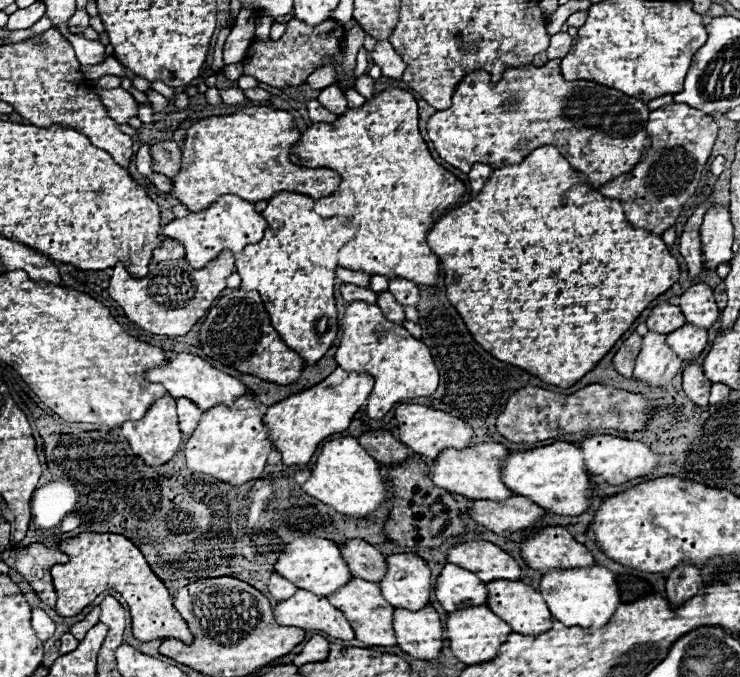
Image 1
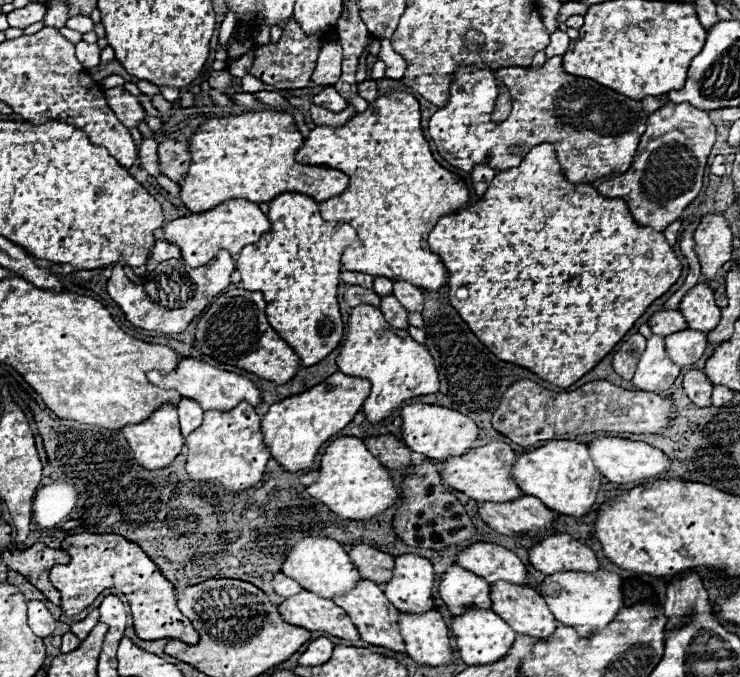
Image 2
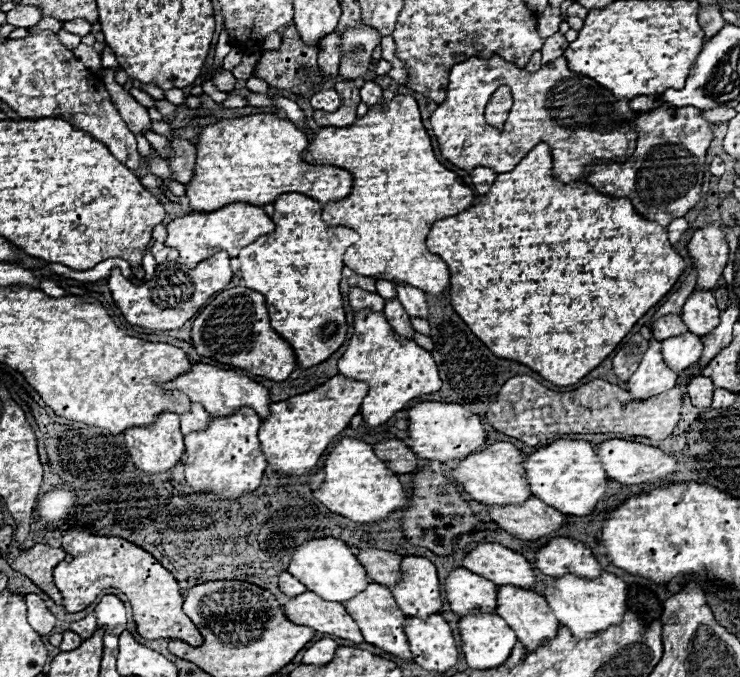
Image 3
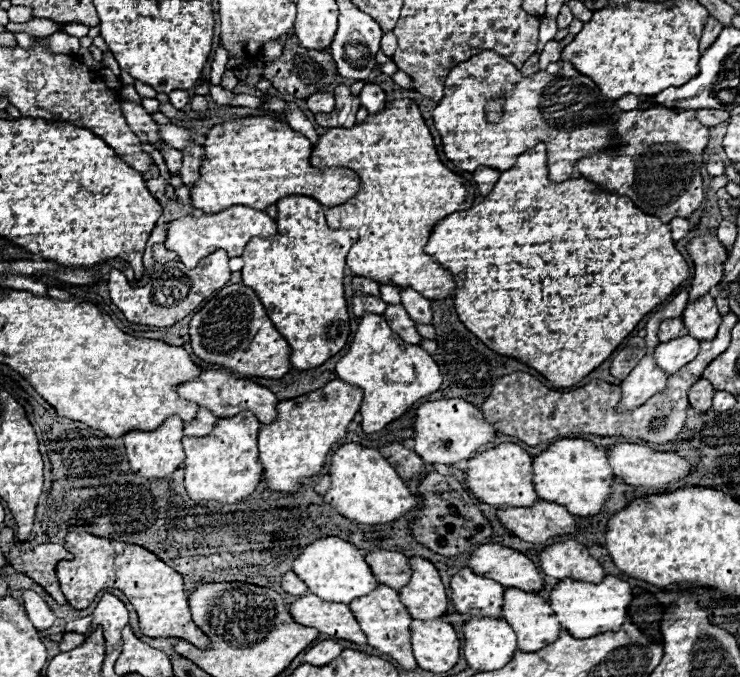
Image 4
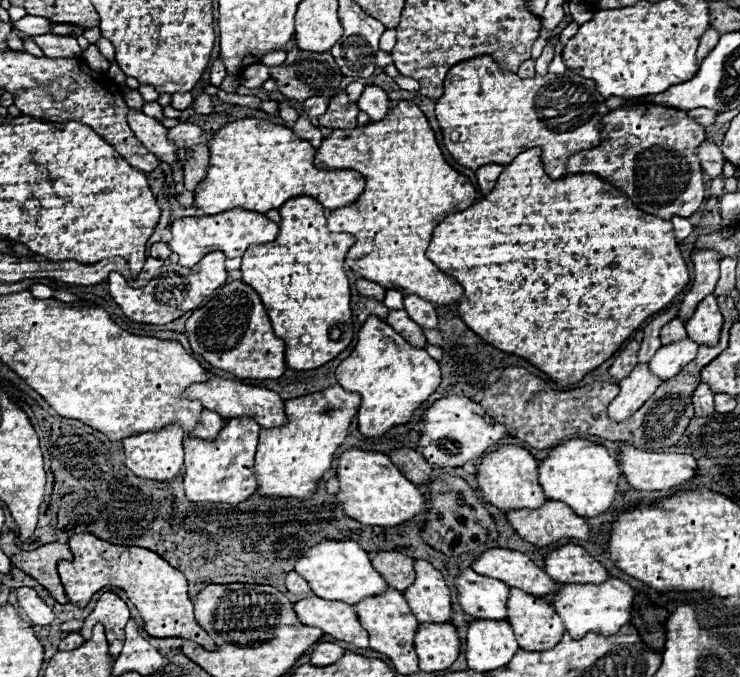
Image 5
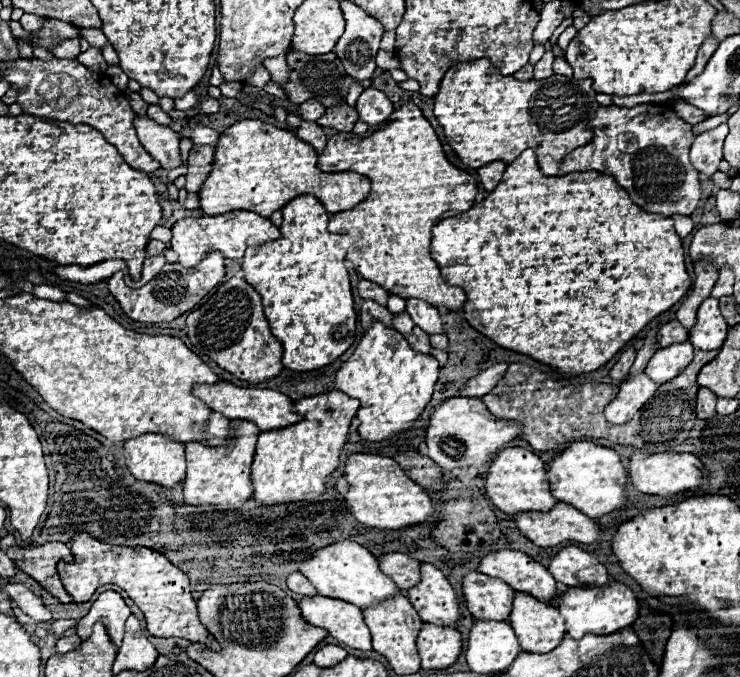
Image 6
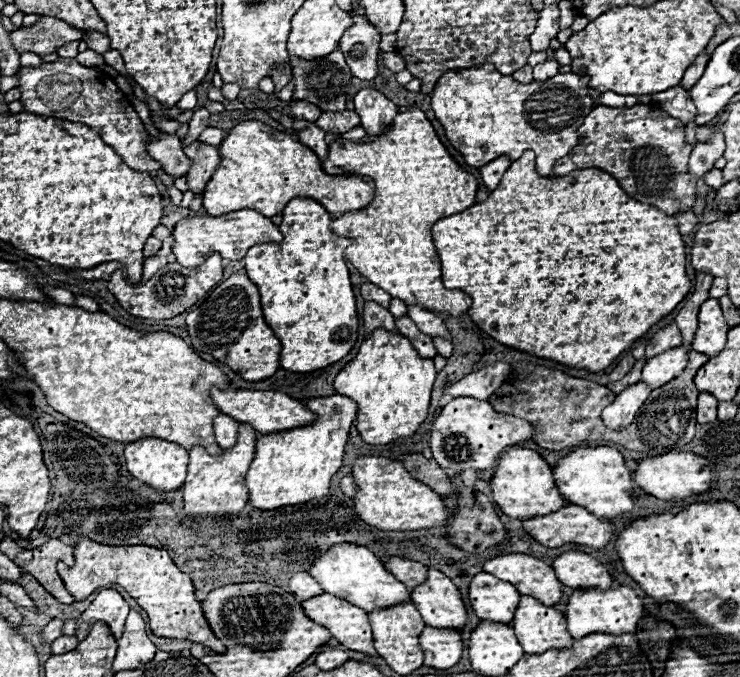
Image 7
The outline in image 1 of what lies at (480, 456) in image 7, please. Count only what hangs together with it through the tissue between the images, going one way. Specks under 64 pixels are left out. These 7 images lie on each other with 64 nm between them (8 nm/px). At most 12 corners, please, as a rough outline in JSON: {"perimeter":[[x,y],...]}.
{"perimeter":[[400,404],[398,438],[434,460],[470,446],[464,420],[422,404]]}

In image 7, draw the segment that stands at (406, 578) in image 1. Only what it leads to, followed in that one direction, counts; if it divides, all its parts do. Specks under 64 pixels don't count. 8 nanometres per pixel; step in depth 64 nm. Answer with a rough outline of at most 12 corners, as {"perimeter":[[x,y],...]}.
{"perimeter":[[428,568],[412,604],[434,628],[466,624],[458,588]]}

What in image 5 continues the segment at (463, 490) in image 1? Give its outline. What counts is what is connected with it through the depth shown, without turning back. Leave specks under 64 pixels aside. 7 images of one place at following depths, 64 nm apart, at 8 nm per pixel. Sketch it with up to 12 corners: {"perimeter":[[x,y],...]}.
{"perimeter":[[500,446],[476,464],[476,490],[500,510],[538,508],[538,460]]}

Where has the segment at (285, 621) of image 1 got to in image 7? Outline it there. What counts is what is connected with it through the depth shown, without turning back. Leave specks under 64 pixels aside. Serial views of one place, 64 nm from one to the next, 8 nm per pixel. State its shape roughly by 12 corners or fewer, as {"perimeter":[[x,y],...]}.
{"perimeter":[[330,594],[304,600],[310,620],[348,650],[376,652],[366,610]]}

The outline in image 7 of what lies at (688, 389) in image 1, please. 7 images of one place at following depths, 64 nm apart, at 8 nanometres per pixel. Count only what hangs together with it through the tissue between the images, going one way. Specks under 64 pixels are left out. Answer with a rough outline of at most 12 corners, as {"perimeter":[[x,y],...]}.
{"perimeter":[[700,392],[698,422],[714,422],[718,400]]}

